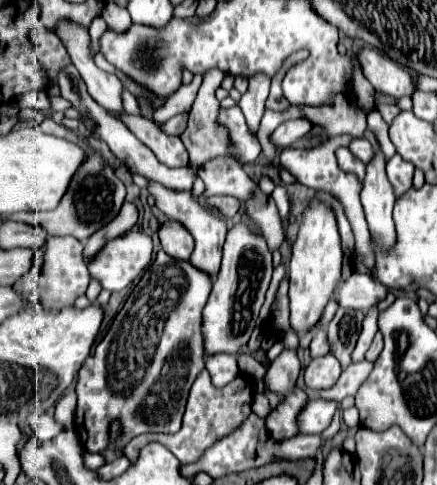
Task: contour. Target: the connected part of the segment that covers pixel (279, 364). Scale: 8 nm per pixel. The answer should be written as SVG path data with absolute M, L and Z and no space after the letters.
M284 349L266 371L266 385L278 395L286 395L294 389L300 373L300 361L296 349Z

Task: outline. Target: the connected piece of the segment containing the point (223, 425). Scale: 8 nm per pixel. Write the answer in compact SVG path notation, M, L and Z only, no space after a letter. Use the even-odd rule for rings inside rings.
M204 369L192 389L190 389L190 395L188 395L188 403L186 403L186 413L184 413L184 421L182 421L182 429L174 435L160 435L160 433L146 433L146 435L138 435L134 437L126 449L124 449L124 455L126 459L130 461L130 465L136 463L138 459L138 453L144 445L152 443L152 441L158 441L162 445L166 445L180 461L180 465L188 465L188 463L194 463L198 461L198 457L212 445L216 443L218 439L222 439L224 435L228 435L230 431L234 431L252 411L252 381L248 377L236 377L232 383L228 383L226 387L222 389L216 389L214 385L210 385L210 379L208 379L208 371Z

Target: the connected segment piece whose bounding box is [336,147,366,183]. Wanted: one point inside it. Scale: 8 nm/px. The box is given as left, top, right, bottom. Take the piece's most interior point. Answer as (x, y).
(347, 161)

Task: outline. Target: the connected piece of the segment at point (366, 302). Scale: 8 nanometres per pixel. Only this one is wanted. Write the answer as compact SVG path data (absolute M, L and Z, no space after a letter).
M352 273L346 281L340 281L332 299L346 309L368 311L372 305L386 297L386 287L366 273Z

